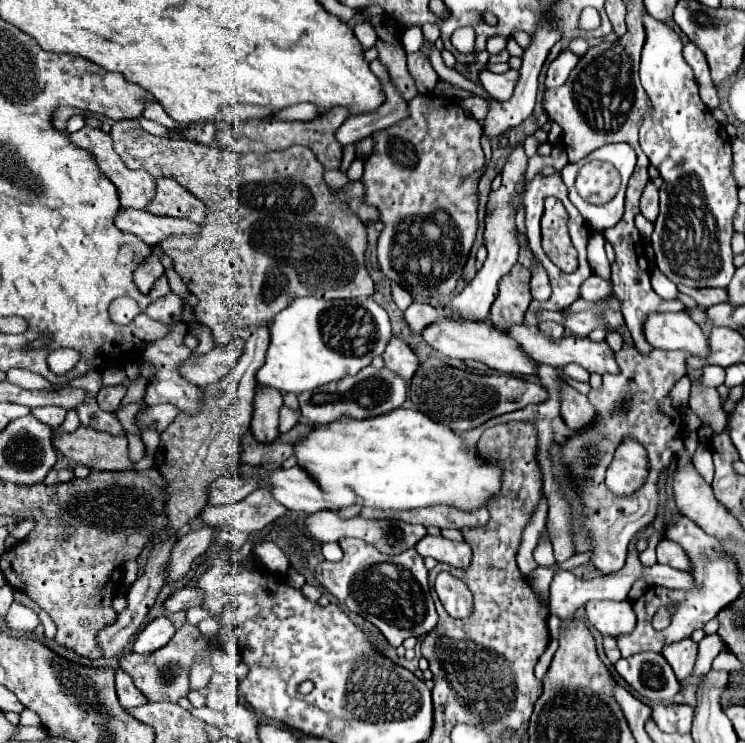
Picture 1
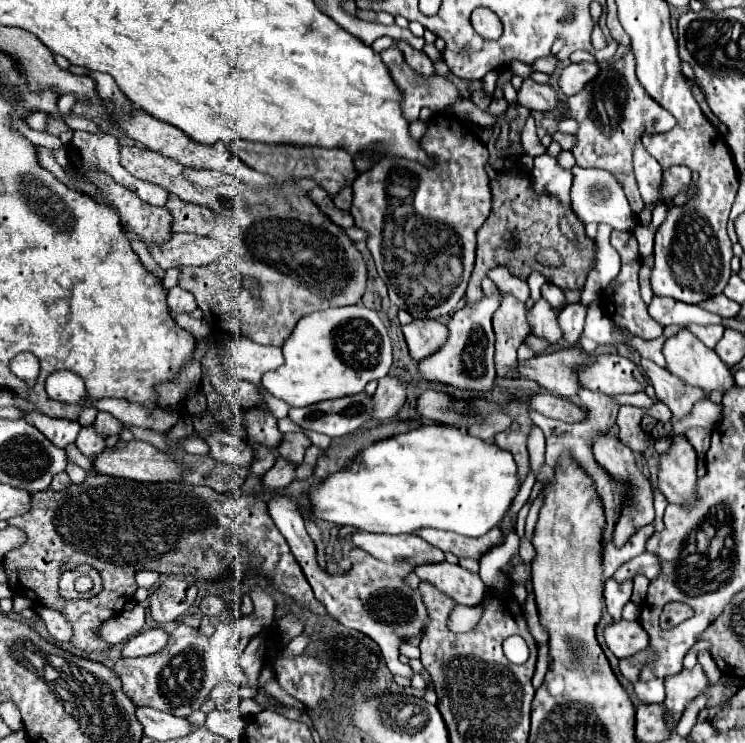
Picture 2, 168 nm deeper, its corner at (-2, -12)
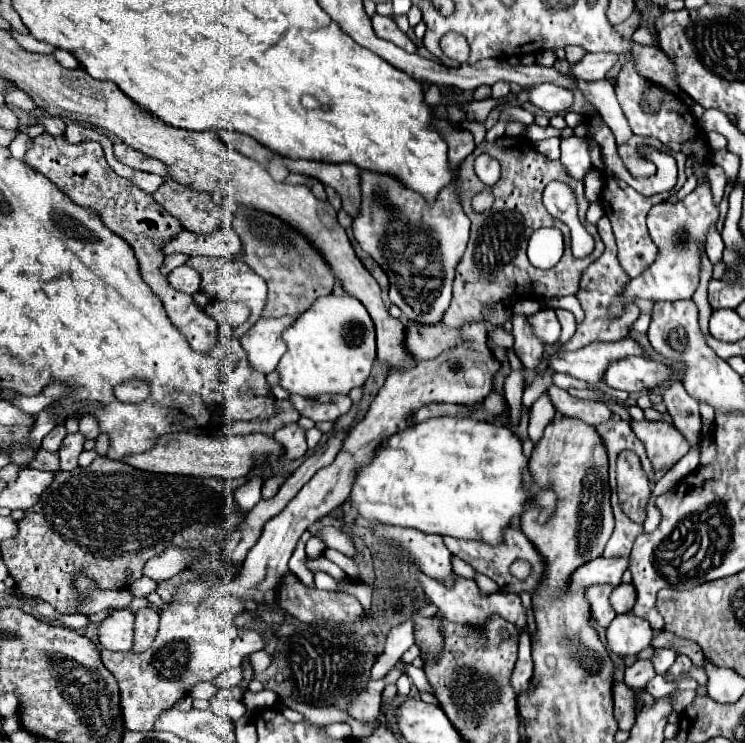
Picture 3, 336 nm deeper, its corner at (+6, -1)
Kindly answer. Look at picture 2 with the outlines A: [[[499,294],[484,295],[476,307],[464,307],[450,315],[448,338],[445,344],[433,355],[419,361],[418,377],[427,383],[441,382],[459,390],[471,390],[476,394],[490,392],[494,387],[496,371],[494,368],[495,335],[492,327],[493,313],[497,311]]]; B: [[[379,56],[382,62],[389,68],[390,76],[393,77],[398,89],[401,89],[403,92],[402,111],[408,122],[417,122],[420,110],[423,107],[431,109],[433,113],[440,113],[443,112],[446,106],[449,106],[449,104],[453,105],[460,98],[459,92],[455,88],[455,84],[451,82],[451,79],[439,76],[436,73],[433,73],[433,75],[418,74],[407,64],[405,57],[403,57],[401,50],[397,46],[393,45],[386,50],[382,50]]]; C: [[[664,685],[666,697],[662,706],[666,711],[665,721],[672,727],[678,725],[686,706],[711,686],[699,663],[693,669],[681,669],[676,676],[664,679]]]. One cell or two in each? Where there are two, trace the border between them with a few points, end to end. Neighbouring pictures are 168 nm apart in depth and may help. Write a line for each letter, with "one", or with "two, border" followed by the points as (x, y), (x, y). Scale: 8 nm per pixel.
A: one
B: one
C: one

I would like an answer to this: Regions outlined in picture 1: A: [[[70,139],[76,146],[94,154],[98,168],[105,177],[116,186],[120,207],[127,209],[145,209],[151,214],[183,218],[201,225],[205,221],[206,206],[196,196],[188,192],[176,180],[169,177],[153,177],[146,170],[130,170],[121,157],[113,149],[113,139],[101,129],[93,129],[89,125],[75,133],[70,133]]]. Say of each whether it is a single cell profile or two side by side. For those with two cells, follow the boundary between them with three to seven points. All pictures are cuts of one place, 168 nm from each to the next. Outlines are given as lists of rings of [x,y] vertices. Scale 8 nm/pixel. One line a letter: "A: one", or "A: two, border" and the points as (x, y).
A: two, border (156, 177), (153, 186), (154, 192), (144, 206), (145, 208)

